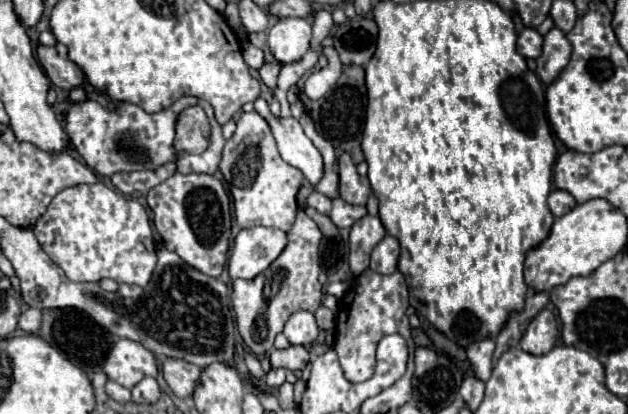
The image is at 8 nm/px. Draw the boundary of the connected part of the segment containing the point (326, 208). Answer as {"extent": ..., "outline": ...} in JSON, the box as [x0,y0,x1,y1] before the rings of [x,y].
{"extent":[305,190,331,214],"outline":[[[317,190],[305,200],[305,206],[311,206],[311,208],[323,212],[323,214],[329,214],[331,212],[331,200],[327,196],[323,196],[321,192],[317,192]]]}

